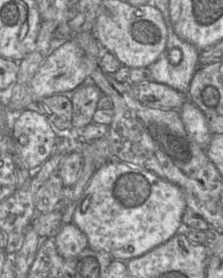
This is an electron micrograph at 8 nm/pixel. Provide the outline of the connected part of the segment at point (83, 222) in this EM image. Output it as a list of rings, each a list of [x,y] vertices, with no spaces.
[[[117,159],[100,167],[80,199],[73,203],[72,223],[88,239],[88,247],[109,253],[113,259],[129,261],[158,247],[182,226],[186,201],[182,189],[139,166]]]

